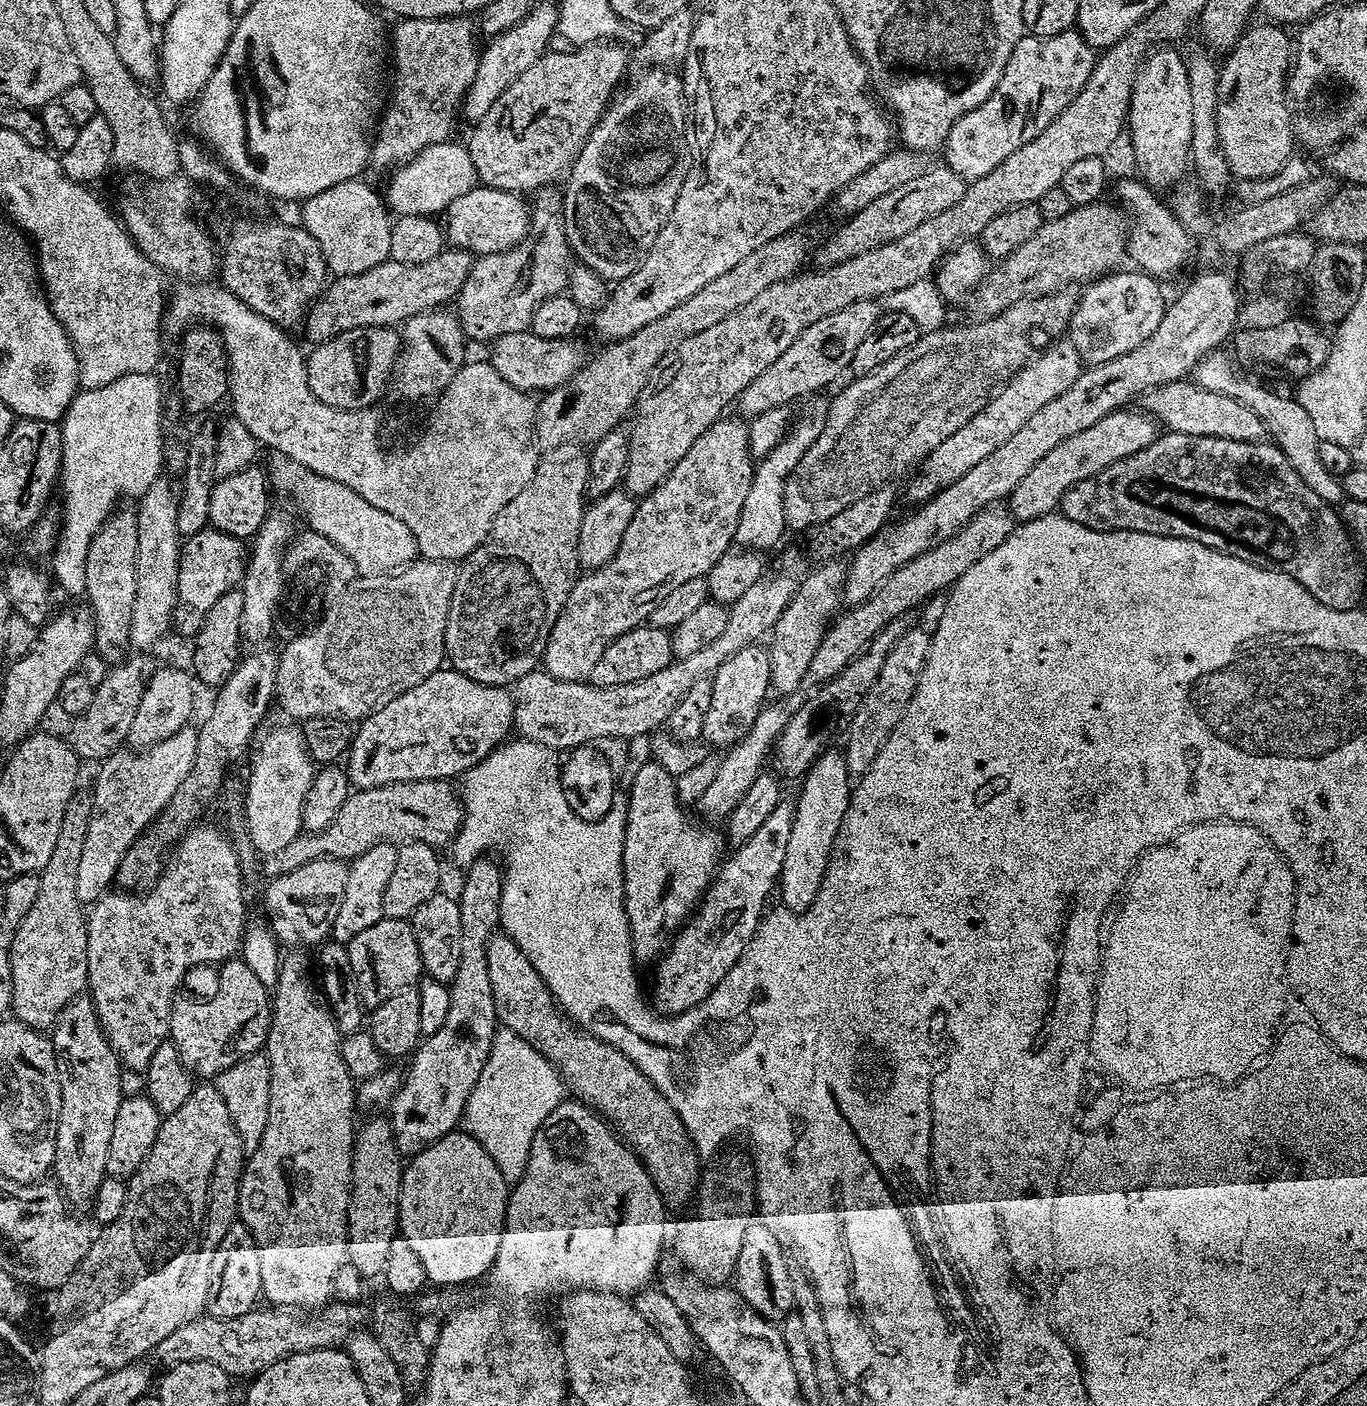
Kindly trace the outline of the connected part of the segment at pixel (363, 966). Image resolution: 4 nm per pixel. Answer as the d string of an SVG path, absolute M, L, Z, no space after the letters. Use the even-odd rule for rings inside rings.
M385 918L365 933L358 934L354 942L347 945L347 951L360 1003L368 1010L381 1008L398 993L419 985L425 975L416 932L409 921Z

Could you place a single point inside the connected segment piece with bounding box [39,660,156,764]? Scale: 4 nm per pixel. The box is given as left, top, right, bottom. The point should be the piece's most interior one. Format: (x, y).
(105, 730)

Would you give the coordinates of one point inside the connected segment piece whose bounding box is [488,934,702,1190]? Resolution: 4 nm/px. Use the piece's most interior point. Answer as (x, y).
(602, 1078)

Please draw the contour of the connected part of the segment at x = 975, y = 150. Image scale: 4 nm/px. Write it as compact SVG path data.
M1076 30L1049 39L1021 40L991 98L981 108L959 120L948 135L946 168L965 182L975 182L986 178L986 174L994 174L994 170L998 170L998 166L1002 166L1006 158L1013 157L1018 154L1018 150L1022 150L1022 146L1034 142L1034 138L1043 134L1076 101L1078 94L1082 94L1084 87L1091 82L1096 62L1093 50L1085 44L1083 36Z

